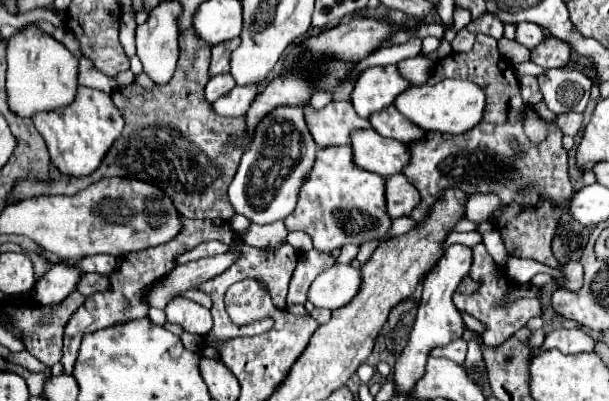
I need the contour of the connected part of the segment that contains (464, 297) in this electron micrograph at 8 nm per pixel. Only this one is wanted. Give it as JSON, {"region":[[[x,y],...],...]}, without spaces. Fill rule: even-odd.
{"region":[[[476,244],[474,246],[474,262],[472,262],[470,278],[474,282],[478,282],[478,290],[474,290],[472,294],[456,292],[454,294],[454,304],[456,304],[456,308],[466,310],[468,314],[472,314],[474,318],[478,318],[486,326],[486,330],[482,332],[482,340],[488,346],[498,346],[508,336],[512,336],[516,330],[520,330],[530,318],[534,318],[536,314],[540,316],[540,302],[536,298],[516,298],[516,300],[508,300],[512,296],[514,282],[498,270],[496,262],[486,252],[484,244]],[[502,300],[508,300],[508,302],[502,302]]]}

